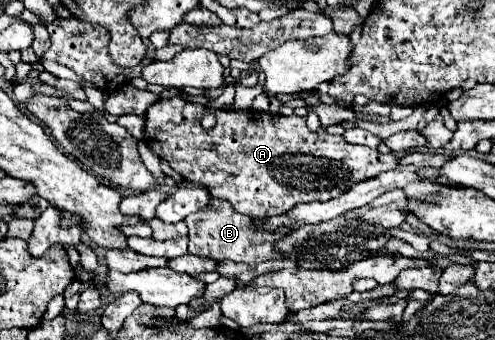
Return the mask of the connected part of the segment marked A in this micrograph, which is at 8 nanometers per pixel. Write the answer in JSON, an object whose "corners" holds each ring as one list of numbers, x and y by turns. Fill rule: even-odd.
{"corners":[[181,97,159,99,145,113,145,137,143,141,165,159,185,181,211,187,211,195,217,199,227,199,235,211,249,215,251,219,269,219,277,215,285,215,299,203,309,201,329,201,333,197,343,195,355,183,371,179,379,173,393,171,399,167,399,159,395,153,379,153,377,149,351,145,343,135,331,135,325,129,311,131,307,127,305,117,283,117,271,113,259,113,255,109,249,111,223,111,209,109,199,103,183,101],[205,113,213,113,217,123,213,129,205,129,201,125,201,117]]}

